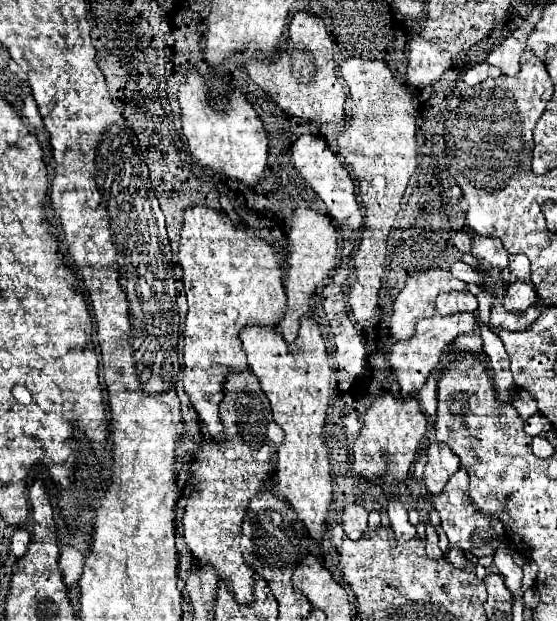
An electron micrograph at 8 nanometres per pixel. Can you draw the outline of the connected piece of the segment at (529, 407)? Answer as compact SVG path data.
M520 390L520 392L514 396L512 406L520 412L520 418L524 418L524 420L538 412L538 408L536 408L536 400L534 400L528 392L524 392L524 390Z

